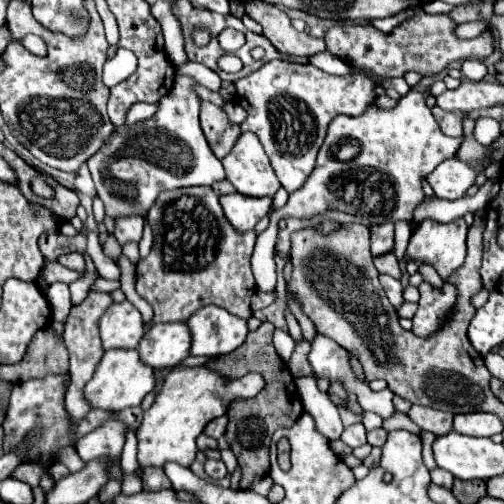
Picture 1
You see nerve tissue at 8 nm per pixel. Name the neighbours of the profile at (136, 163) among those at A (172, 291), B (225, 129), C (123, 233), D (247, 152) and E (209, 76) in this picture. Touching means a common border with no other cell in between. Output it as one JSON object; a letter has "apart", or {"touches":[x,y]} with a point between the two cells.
{"A":{"touches":[173,189]},"B":{"touches":[204,134]},"C":{"touches":[130,216]},"D":{"touches":[223,168]},"E":{"touches":[188,76]}}

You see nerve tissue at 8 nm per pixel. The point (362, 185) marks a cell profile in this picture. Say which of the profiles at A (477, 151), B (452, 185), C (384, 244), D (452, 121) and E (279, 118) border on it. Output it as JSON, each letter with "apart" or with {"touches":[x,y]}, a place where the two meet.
{"A":{"touches":[459,146]},"B":{"touches":[439,163]},"C":{"touches":[383,223]},"D":{"touches":[440,128]},"E":{"touches":[324,140]}}

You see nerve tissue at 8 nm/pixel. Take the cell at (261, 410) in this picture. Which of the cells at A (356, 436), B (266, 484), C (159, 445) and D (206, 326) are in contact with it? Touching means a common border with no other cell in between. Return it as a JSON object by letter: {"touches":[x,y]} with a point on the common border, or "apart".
{"A":"apart","B":{"touches":[254,479]},"C":{"touches":[239,377]},"D":{"touches":[236,348]}}

